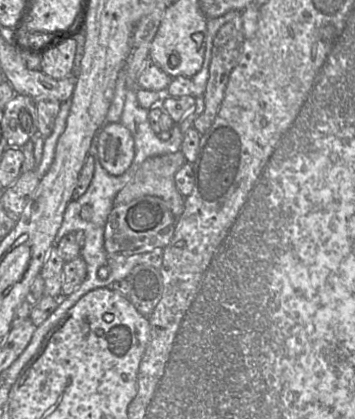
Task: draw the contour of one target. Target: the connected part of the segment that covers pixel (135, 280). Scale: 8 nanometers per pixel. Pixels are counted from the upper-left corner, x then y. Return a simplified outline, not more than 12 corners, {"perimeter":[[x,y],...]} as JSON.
{"perimeter":[[139,264],[129,300],[149,318],[163,291],[160,269]]}

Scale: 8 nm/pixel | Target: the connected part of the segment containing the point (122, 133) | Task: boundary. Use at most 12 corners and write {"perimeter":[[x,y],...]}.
{"perimeter":[[120,122],[107,124],[98,160],[113,176],[135,156],[134,138]]}

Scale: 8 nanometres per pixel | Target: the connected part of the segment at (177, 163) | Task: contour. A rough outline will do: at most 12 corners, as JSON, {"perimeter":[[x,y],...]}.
{"perimeter":[[180,151],[146,159],[116,195],[122,205],[144,195],[167,203],[178,219],[185,197],[175,174]]}

